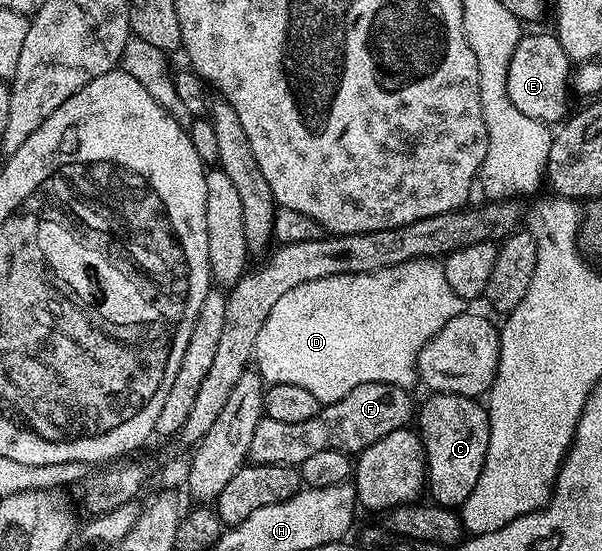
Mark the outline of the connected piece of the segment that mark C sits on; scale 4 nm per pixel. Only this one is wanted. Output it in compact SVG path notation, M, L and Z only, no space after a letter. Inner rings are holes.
M434 392L426 397L425 405L420 405L416 413L415 424L425 447L427 492L433 495L432 503L457 510L479 482L489 441L489 414L486 405L471 396Z

